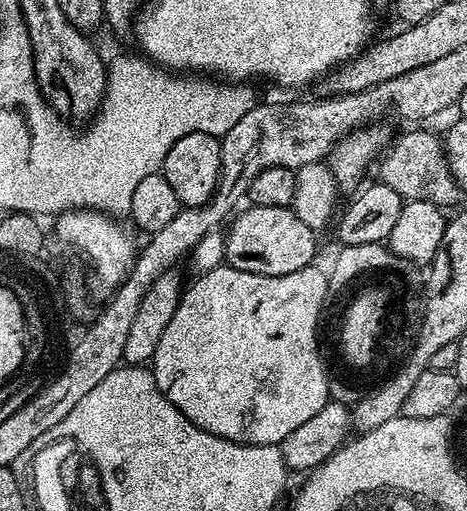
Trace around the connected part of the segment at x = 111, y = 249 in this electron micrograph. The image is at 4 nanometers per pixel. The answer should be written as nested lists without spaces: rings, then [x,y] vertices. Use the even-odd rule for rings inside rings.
[[[63,211],[55,223],[58,224],[52,227],[53,233],[72,243],[78,255],[90,256],[93,286],[105,293],[117,291],[136,258],[136,243],[134,247],[133,237],[118,224],[121,222],[105,211]]]

